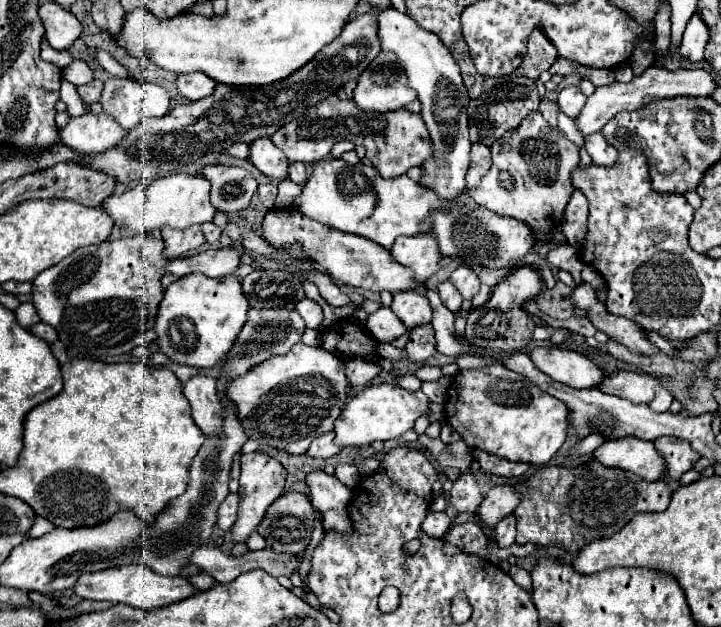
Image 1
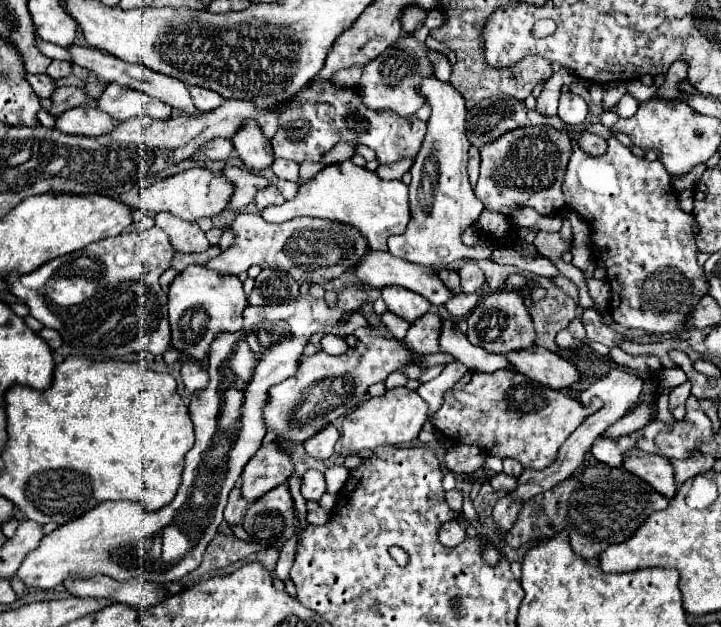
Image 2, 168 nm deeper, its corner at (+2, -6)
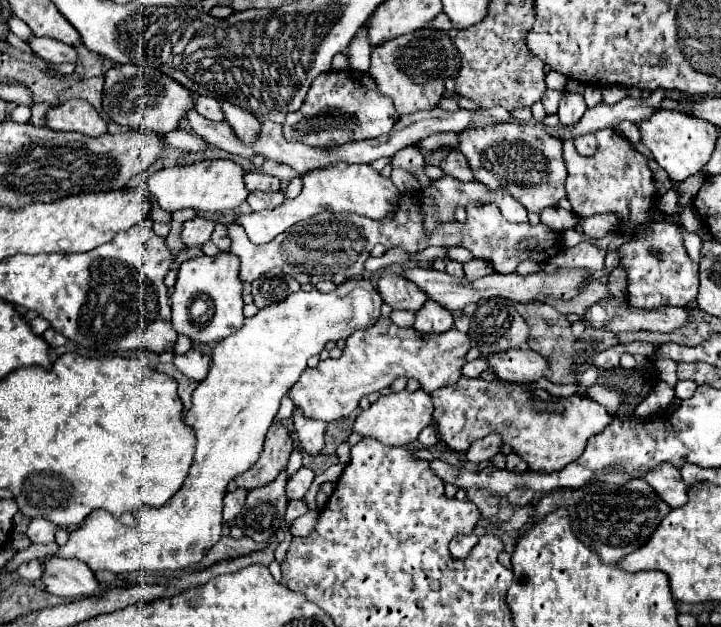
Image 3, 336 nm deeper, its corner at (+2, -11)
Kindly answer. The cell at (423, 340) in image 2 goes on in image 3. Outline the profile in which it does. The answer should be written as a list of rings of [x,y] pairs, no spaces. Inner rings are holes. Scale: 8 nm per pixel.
[[[428,299],[422,309],[416,313],[416,323],[414,329],[422,331],[422,333],[442,333],[446,329],[450,329],[454,323],[454,317],[450,311],[446,311],[446,307],[442,307],[440,303]]]

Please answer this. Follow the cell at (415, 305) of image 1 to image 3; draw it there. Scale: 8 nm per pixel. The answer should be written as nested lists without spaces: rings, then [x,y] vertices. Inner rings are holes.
[[[384,273],[378,279],[378,291],[384,297],[384,303],[388,303],[392,309],[408,309],[418,311],[426,303],[426,293],[414,285],[410,279],[398,275],[398,273]]]

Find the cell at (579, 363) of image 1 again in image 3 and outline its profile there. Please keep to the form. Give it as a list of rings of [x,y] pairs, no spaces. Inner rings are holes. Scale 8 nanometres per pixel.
[[[508,349],[488,355],[488,365],[498,375],[500,381],[508,383],[532,383],[546,375],[548,363],[536,351]]]

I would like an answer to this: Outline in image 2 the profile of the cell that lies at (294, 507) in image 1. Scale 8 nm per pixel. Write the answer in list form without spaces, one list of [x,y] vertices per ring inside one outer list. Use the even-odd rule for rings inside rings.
[[[276,486],[254,506],[248,506],[242,526],[254,542],[280,550],[296,534],[294,500],[288,486]]]

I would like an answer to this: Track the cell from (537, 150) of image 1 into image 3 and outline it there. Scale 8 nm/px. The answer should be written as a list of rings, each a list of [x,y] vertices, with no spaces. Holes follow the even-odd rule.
[[[498,123],[470,127],[462,131],[460,141],[452,147],[468,159],[474,177],[486,187],[506,187],[510,195],[530,213],[542,213],[544,207],[556,205],[566,197],[566,165],[562,163],[562,143],[536,125]]]

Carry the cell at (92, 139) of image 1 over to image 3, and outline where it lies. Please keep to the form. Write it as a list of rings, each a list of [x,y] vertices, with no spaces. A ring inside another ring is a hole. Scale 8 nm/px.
[[[68,99],[46,113],[46,127],[52,131],[72,131],[86,137],[106,133],[106,121],[84,99]]]

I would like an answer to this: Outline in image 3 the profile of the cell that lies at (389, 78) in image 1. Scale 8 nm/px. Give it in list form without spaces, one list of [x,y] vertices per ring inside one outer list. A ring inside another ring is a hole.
[[[422,27],[418,31],[400,35],[386,41],[380,47],[372,49],[372,65],[368,75],[374,77],[378,91],[388,95],[394,101],[394,107],[400,115],[414,113],[420,109],[438,107],[440,99],[446,93],[446,75],[444,71],[458,73],[458,49],[448,31]]]

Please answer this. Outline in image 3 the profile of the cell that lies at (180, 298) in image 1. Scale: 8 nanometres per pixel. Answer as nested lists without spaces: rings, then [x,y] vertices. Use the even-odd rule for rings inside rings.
[[[220,251],[214,257],[200,255],[184,261],[172,293],[172,325],[178,333],[186,333],[194,343],[220,341],[244,323],[242,315],[242,281],[238,279],[238,257],[232,251]]]

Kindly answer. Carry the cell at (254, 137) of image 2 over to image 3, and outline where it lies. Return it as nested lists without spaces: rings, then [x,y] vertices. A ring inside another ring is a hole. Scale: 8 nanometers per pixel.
[[[226,101],[222,103],[222,111],[226,115],[226,121],[238,135],[238,139],[242,139],[244,143],[254,143],[254,139],[258,139],[260,121],[254,115],[250,115],[248,111],[242,111],[240,107],[226,103]]]

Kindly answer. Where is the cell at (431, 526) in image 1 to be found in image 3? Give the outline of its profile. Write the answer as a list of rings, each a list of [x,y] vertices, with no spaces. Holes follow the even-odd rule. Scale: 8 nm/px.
[[[472,533],[472,535],[458,535],[450,541],[450,555],[454,559],[464,559],[470,555],[470,551],[474,549],[474,545],[478,543],[478,537]]]

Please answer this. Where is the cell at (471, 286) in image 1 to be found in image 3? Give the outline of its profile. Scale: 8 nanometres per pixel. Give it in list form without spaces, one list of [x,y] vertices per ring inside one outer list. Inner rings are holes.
[[[470,259],[464,263],[464,273],[466,273],[466,279],[474,281],[474,279],[480,279],[480,277],[486,277],[490,273],[494,273],[494,267],[490,267],[490,263],[486,263],[484,259]]]

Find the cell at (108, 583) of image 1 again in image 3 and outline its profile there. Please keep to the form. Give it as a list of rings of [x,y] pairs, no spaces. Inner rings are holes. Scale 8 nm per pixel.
[[[50,555],[42,559],[42,567],[44,567],[42,583],[46,585],[46,591],[52,595],[90,597],[102,591],[90,567],[86,567],[86,563],[78,559]]]

